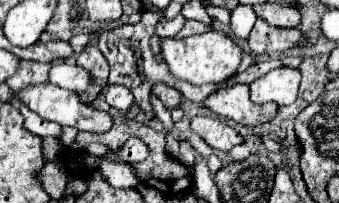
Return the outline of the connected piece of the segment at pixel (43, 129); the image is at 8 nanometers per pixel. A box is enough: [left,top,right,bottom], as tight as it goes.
[19,103,61,139]

